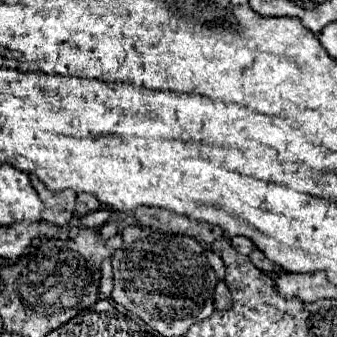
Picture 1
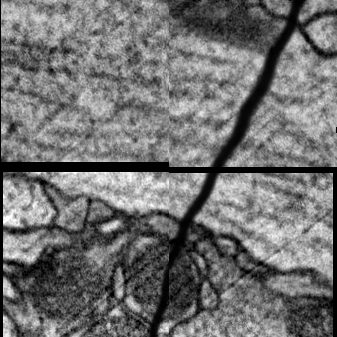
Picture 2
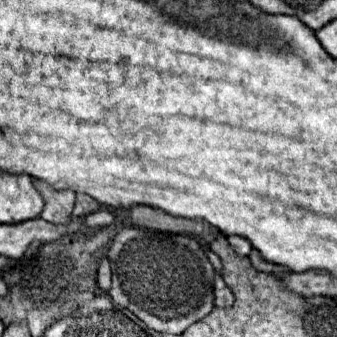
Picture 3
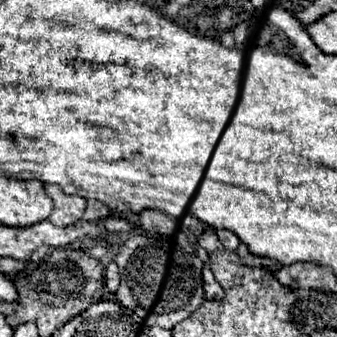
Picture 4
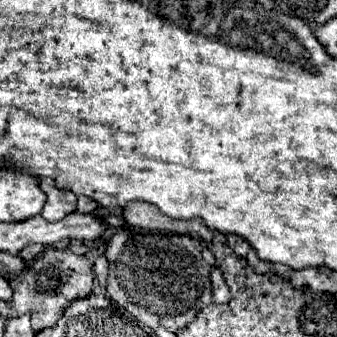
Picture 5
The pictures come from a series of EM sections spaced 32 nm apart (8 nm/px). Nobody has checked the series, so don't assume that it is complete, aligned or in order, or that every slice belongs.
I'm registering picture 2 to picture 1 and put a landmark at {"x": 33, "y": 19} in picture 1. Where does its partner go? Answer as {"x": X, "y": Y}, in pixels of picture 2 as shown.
{"x": 38, "y": 14}

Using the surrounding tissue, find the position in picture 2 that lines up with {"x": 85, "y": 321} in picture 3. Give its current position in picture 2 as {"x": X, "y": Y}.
{"x": 99, "y": 328}

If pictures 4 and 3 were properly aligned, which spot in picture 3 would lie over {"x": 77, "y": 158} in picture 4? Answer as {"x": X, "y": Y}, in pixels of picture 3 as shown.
{"x": 68, "y": 154}

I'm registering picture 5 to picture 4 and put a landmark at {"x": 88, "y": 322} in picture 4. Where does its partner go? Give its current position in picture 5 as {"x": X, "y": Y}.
{"x": 80, "y": 318}

